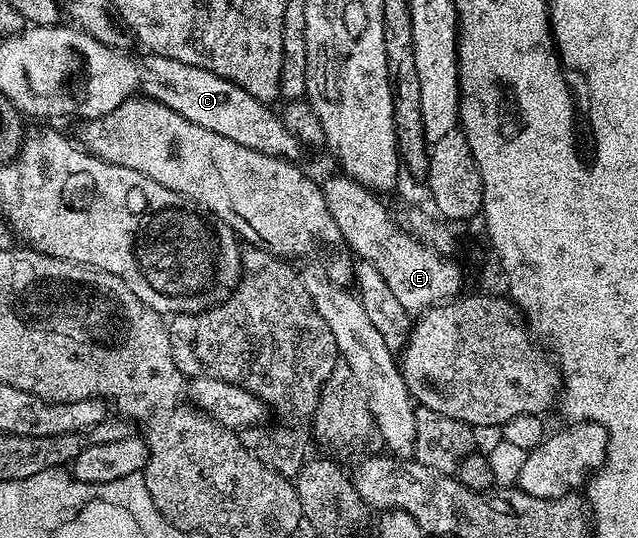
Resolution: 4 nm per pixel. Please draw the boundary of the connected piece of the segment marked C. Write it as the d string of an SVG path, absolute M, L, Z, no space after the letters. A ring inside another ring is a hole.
M93 37L75 39L75 43L79 43L79 51L75 51L75 59L67 63L67 67L71 67L71 75L67 75L67 79L73 80L76 85L80 116L108 115L129 98L129 93L139 92L181 113L181 117L193 121L193 125L202 125L205 129L213 129L213 133L221 133L221 137L229 137L229 141L237 141L237 145L292 161L300 158L300 141L283 124L282 118L276 112L274 115L264 100L245 93L245 89L233 81L217 73L209 73L209 69L197 69L197 65L173 61L173 57L147 53L144 59L138 59L135 55L123 55L127 53L106 47Z

